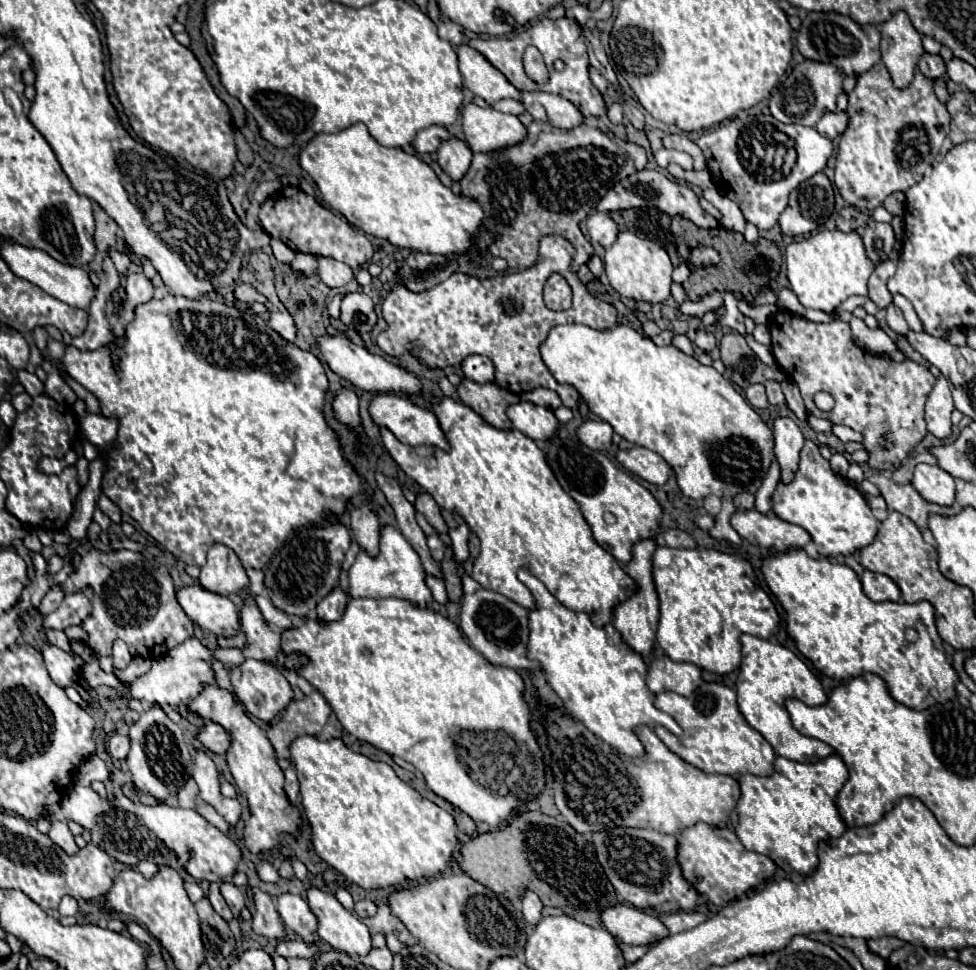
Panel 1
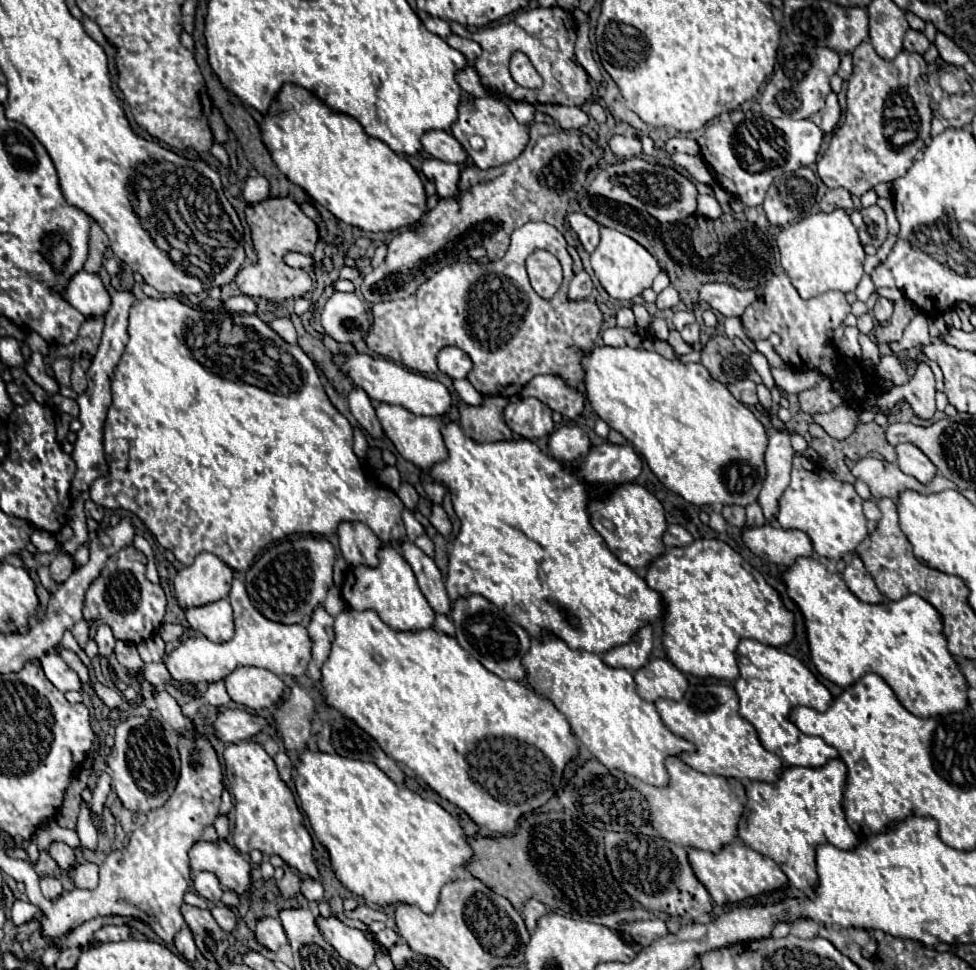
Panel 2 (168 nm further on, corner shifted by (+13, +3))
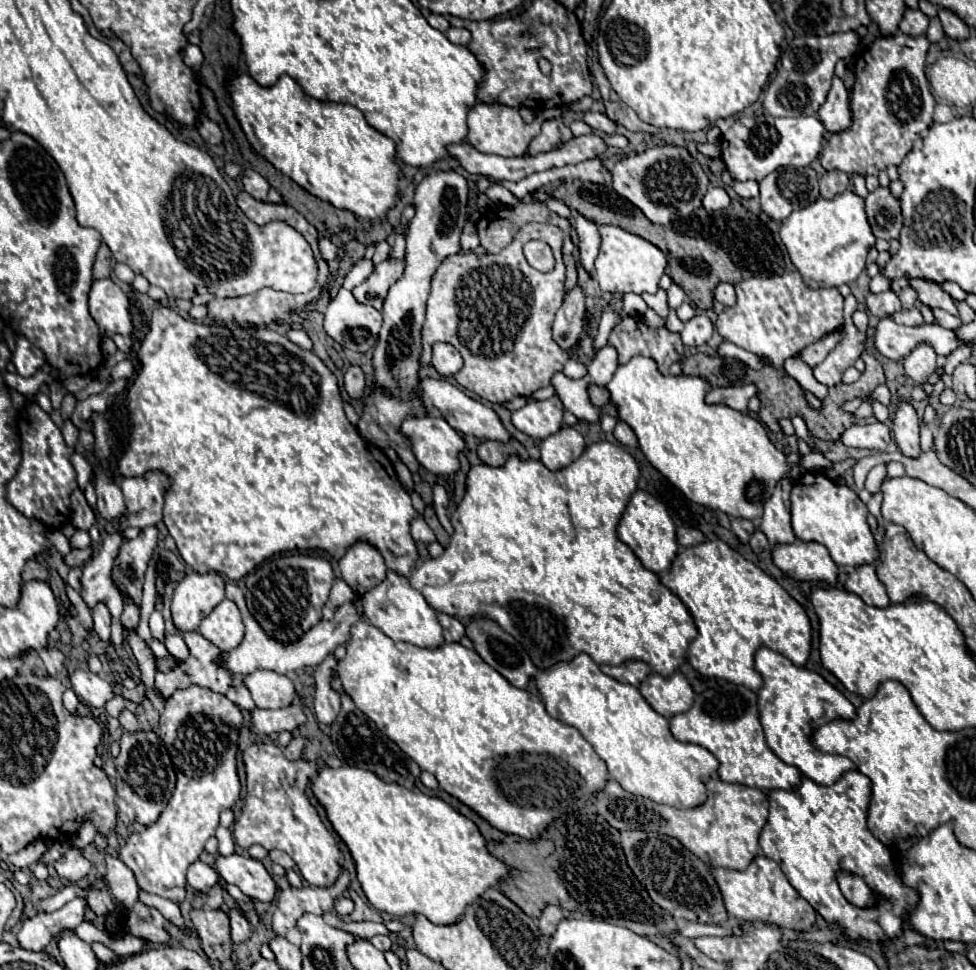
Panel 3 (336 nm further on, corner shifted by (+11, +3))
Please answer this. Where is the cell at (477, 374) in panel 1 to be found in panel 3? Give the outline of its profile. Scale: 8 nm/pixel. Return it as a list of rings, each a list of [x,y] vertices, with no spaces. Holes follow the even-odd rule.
[[[437,342],[433,346],[431,364],[441,376],[453,376],[453,374],[457,374],[457,370],[461,370],[461,354],[457,354],[455,346]]]

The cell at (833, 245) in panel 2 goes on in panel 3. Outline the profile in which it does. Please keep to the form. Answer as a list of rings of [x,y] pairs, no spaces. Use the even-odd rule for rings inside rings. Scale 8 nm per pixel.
[[[845,190],[831,200],[817,198],[813,204],[793,212],[781,224],[781,240],[811,288],[851,284],[867,266],[867,252],[875,246],[875,236],[867,222],[865,200],[853,190]]]

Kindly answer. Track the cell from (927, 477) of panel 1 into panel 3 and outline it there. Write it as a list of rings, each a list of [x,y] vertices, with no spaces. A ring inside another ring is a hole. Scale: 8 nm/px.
[[[905,400],[897,402],[891,430],[893,430],[899,450],[905,456],[921,454],[921,450],[919,450],[919,416],[911,402],[905,402]]]

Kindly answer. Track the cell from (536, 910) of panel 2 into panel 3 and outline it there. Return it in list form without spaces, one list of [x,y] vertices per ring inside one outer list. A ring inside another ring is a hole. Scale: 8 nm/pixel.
[[[547,906],[547,908],[543,910],[541,918],[539,918],[539,930],[541,930],[541,934],[547,936],[547,938],[553,936],[557,924],[559,924],[563,918],[565,918],[565,916],[563,916],[563,910],[561,910],[559,906]]]

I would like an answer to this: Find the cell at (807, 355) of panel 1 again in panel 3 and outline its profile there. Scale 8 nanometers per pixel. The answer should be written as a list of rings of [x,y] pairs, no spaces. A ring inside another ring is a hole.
[[[799,272],[775,278],[749,278],[735,284],[737,304],[725,308],[715,322],[723,340],[767,358],[773,368],[797,356],[805,346],[843,326],[843,296],[837,288],[809,288]]]

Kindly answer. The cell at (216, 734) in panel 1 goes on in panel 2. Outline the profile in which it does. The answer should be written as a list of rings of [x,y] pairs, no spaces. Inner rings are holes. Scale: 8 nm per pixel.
[[[227,708],[227,710],[219,712],[219,716],[213,722],[213,726],[217,730],[217,738],[225,744],[249,740],[259,730],[263,730],[265,724],[267,722],[263,718],[253,716],[247,710],[239,710],[239,708]]]

